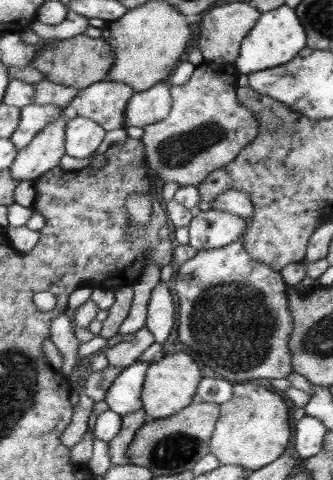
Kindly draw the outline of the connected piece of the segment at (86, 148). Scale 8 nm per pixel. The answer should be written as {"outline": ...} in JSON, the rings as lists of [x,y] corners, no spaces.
{"outline":[[[78,116],[66,122],[65,151],[72,158],[88,158],[103,141],[107,131],[90,118]]]}

